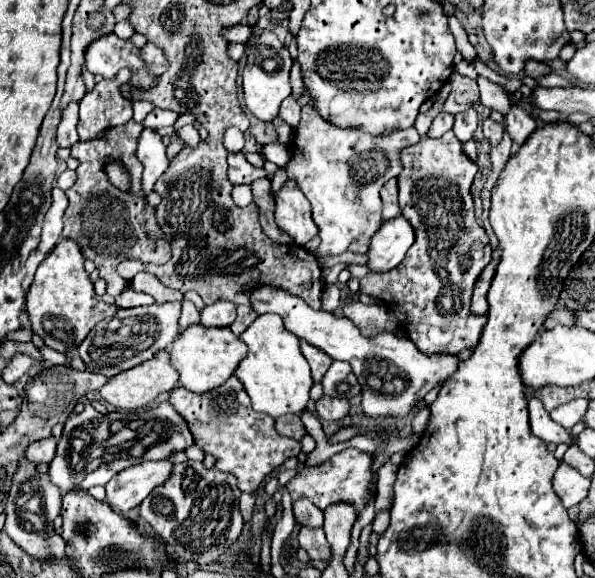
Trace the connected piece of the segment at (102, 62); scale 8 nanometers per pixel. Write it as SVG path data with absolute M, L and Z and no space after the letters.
M108 34L88 44L86 68L92 74L100 74L102 78L114 78L120 68L130 68L130 86L148 88L156 82L156 76L144 68L140 50L130 40L120 40L116 34Z

